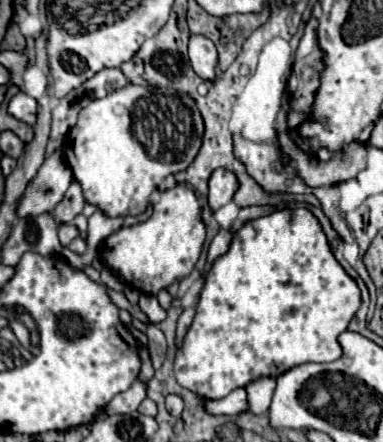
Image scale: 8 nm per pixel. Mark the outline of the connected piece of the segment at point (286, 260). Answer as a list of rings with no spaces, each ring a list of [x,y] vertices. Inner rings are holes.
[[[305,207],[299,209],[281,209],[281,211],[273,211],[265,217],[247,221],[235,235],[233,241],[227,249],[227,253],[223,253],[221,257],[217,257],[207,273],[203,291],[201,291],[201,299],[193,317],[193,323],[189,325],[185,339],[183,339],[183,347],[175,357],[175,377],[177,383],[189,391],[193,391],[195,395],[203,397],[203,399],[221,399],[225,395],[229,395],[233,389],[237,387],[247,387],[251,381],[259,379],[259,377],[279,377],[281,373],[287,373],[289,369],[303,365],[303,363],[325,363],[325,361],[335,361],[337,357],[341,357],[341,345],[337,341],[337,337],[347,329],[347,325],[351,323],[351,319],[355,317],[355,313],[361,307],[361,291],[357,287],[357,283],[347,275],[347,271],[339,265],[339,261],[333,257],[331,247],[327,243],[327,237],[323,233],[323,227],[319,223],[319,219]]]

